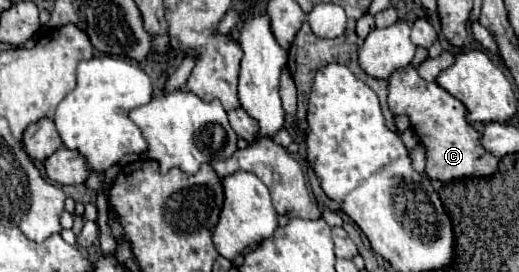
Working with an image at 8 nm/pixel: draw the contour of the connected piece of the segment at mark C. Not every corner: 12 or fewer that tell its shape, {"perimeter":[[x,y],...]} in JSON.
{"perimeter":[[408,65],[388,105],[408,115],[432,179],[486,177],[498,159],[478,145],[466,107]]}

